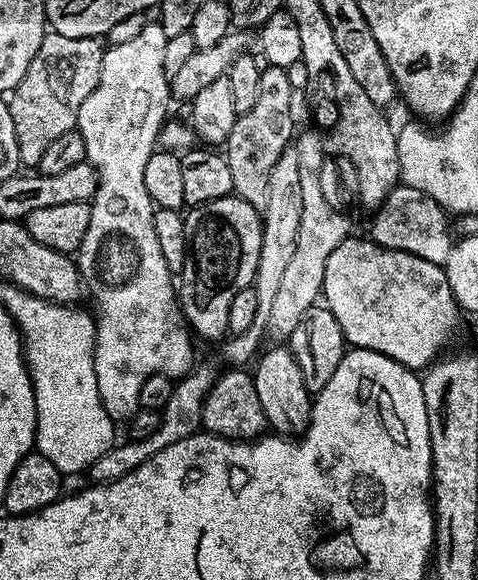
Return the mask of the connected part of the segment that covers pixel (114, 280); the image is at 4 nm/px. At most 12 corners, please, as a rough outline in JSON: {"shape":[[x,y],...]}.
{"shape":[[164,29],[102,52],[76,130],[98,172],[76,252],[115,421],[195,366],[152,225]]}

